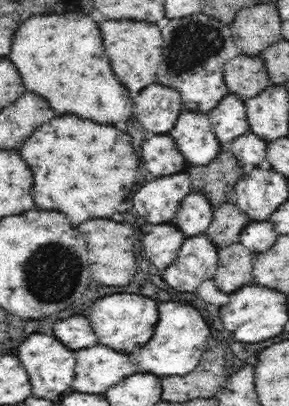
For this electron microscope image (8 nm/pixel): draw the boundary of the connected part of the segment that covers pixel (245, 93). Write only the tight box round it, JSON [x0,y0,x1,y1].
[223,53,272,101]

